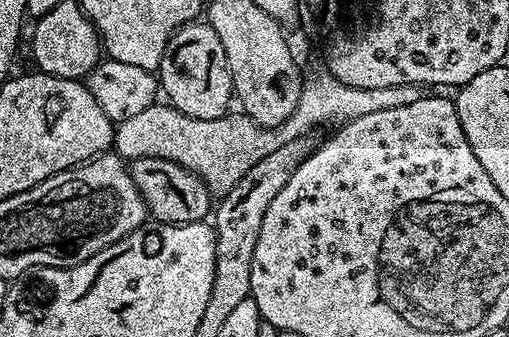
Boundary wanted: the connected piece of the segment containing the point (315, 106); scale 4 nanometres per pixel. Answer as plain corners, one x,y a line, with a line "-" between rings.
326,80
323,86
318,86
315,90
303,89
296,112
292,112
289,120
274,130
265,130
241,112
227,112
223,118
216,120
196,120
175,110
169,104
155,104
144,108
144,112
117,123
113,149
123,160
135,158
172,160
183,166
198,181
203,182
211,195
221,196
234,187
236,180
240,180
240,176
244,176
244,172
248,172
252,164
264,160
268,152
276,152
280,144
294,140
301,134
311,133
315,129
313,126
320,125
322,121
330,124
341,123
338,110
334,110
334,97
332,97
334,89
336,89
335,83
330,80

